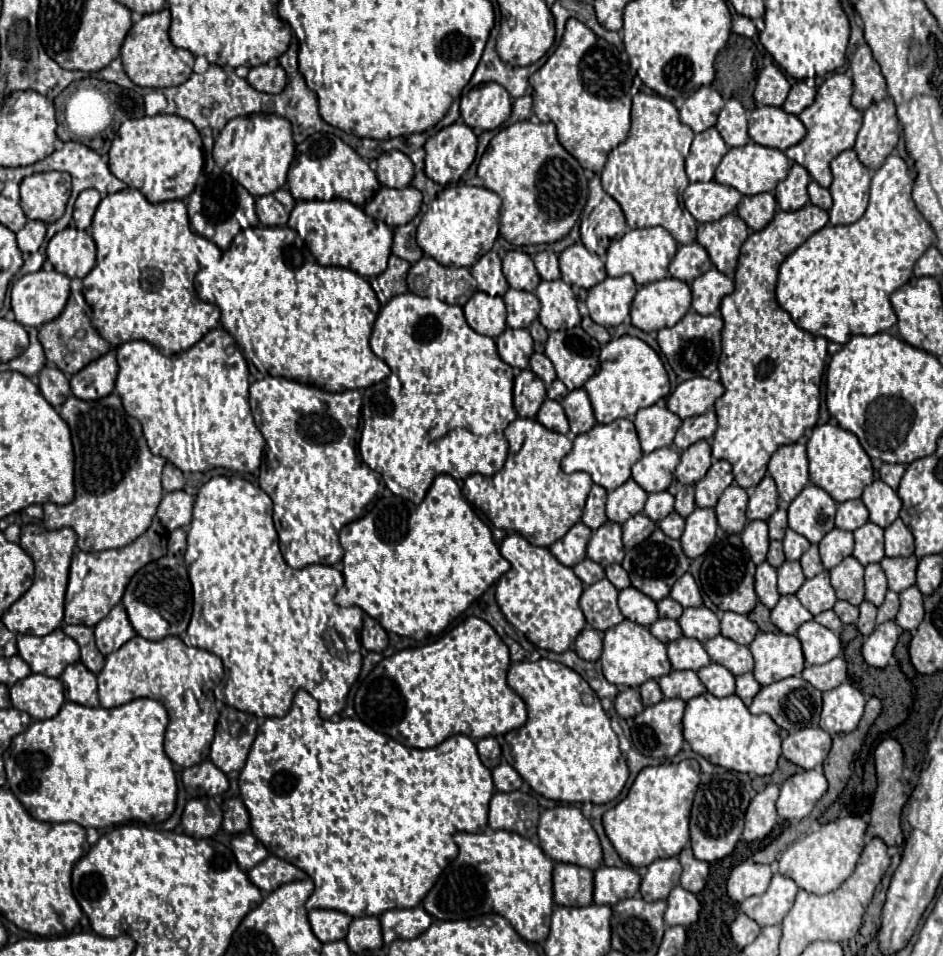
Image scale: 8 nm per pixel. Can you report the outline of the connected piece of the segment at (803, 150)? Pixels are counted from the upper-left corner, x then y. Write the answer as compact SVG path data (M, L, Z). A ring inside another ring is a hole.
M831 74L817 90L817 98L815 102L805 108L801 114L799 114L799 120L805 124L807 128L807 136L793 146L793 152L795 152L795 162L803 168L807 168L807 172L811 174L811 178L823 186L823 188L829 188L831 186L831 168L829 168L829 162L841 154L843 150L849 150L853 148L855 144L855 138L857 138L857 132L861 128L861 122L863 122L863 114L859 110L855 110L851 106L851 92L853 92L853 86L851 86L851 78L847 78L845 74Z

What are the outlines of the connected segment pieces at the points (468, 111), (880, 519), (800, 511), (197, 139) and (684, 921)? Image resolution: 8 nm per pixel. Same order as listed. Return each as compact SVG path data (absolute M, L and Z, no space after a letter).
M481 84L461 98L461 116L479 130L499 128L511 114L511 96L501 84Z
M875 480L873 484L869 484L863 490L861 500L869 510L869 520L881 528L887 528L899 516L901 500L899 500L897 492L881 480Z
M805 486L789 504L789 528L817 544L829 530L835 528L835 500L819 486Z
M173 114L125 120L109 150L111 172L129 188L139 190L149 202L187 198L203 170L203 142L197 128Z
M675 886L667 898L667 910L665 910L665 924L667 926L691 926L699 918L701 904L695 898L695 894L683 890L681 886Z

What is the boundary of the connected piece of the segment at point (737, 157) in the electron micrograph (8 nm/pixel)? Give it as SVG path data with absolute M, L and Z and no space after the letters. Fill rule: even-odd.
M749 140L745 146L741 148L731 148L721 164L717 166L715 170L715 180L719 184L725 184L725 186L733 186L735 190L739 190L741 194L761 194L761 192L773 192L775 186L785 180L789 172L789 162L785 158L785 154L781 150L775 150L775 148L767 148L767 146L761 146L753 140Z

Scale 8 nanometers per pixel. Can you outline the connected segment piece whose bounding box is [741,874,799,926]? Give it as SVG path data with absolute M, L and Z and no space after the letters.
M775 874L765 894L751 896L741 904L741 910L753 918L759 926L781 924L785 914L791 910L797 894L797 884L791 878Z

